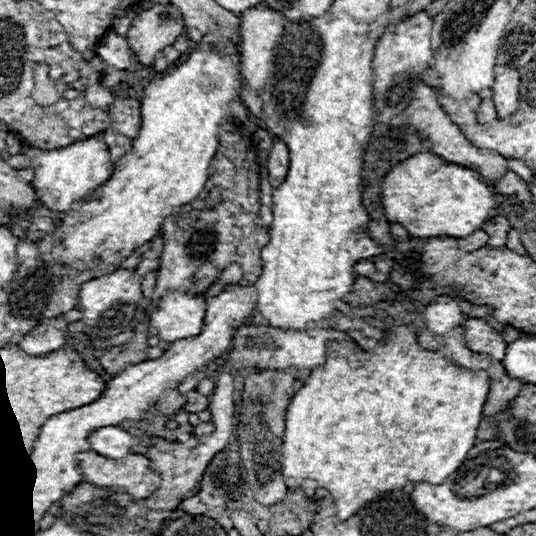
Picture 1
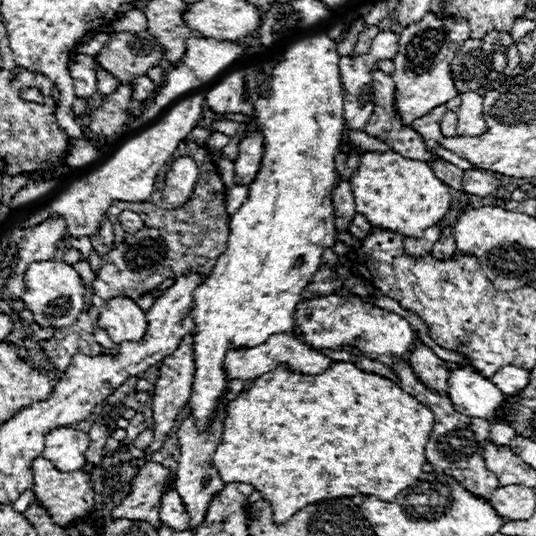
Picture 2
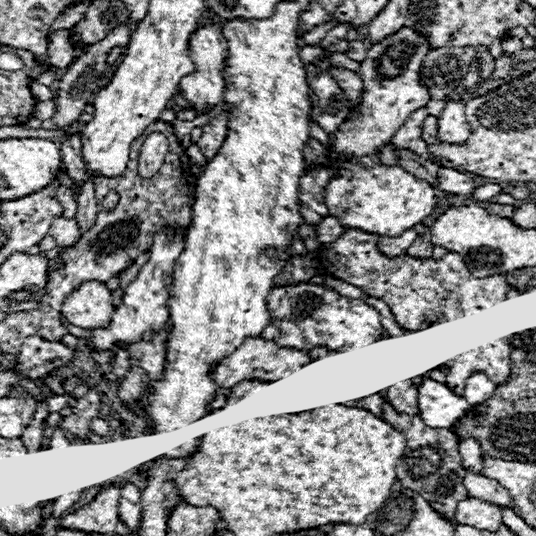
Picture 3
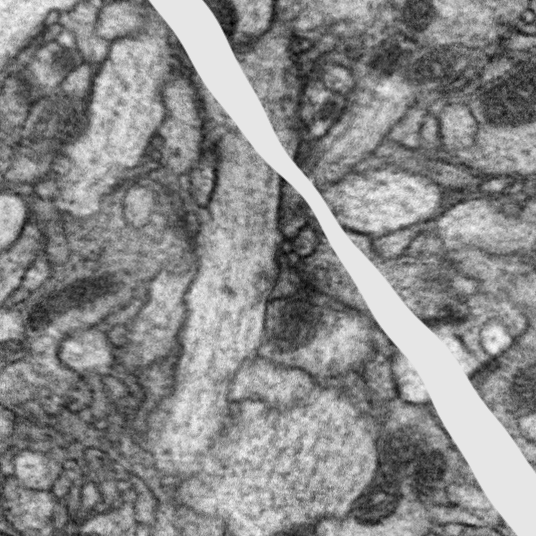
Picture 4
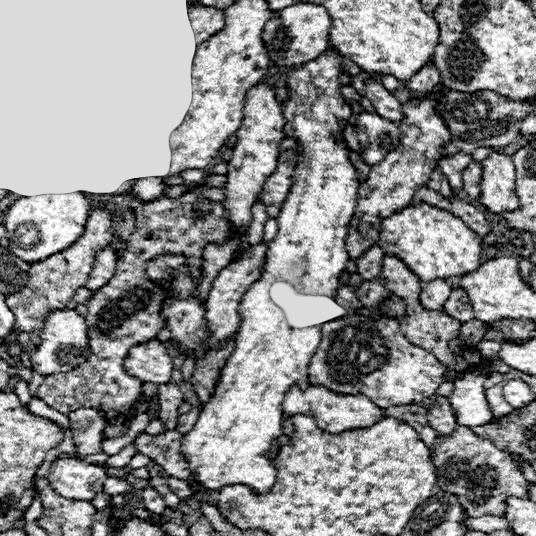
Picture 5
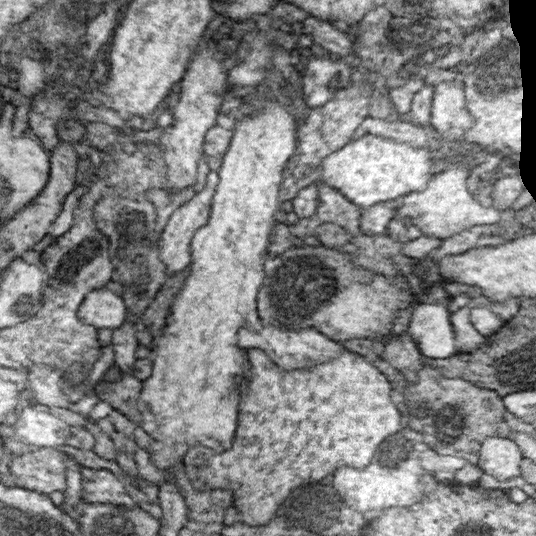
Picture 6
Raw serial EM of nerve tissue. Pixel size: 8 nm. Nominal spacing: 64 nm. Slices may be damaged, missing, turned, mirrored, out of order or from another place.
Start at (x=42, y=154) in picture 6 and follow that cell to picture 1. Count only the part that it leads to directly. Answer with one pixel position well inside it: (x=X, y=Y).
(x=62, y=176)

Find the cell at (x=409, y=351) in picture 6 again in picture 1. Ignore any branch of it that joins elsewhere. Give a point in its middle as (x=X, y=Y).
(x=482, y=338)

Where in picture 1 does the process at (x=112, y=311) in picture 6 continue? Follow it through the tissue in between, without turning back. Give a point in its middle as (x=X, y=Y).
(x=177, y=316)

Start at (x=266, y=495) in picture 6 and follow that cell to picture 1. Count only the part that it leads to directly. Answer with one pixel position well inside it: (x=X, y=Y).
(x=371, y=422)

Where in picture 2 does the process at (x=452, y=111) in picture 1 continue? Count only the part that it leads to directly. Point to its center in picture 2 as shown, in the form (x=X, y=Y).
(x=429, y=127)

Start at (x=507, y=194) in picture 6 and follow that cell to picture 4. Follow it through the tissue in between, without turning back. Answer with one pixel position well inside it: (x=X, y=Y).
(x=531, y=212)

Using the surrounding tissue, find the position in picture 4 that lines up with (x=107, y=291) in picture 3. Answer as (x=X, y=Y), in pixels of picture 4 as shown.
(x=102, y=331)

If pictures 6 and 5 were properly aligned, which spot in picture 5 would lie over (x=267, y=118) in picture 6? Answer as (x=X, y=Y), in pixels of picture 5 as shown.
(x=327, y=169)

